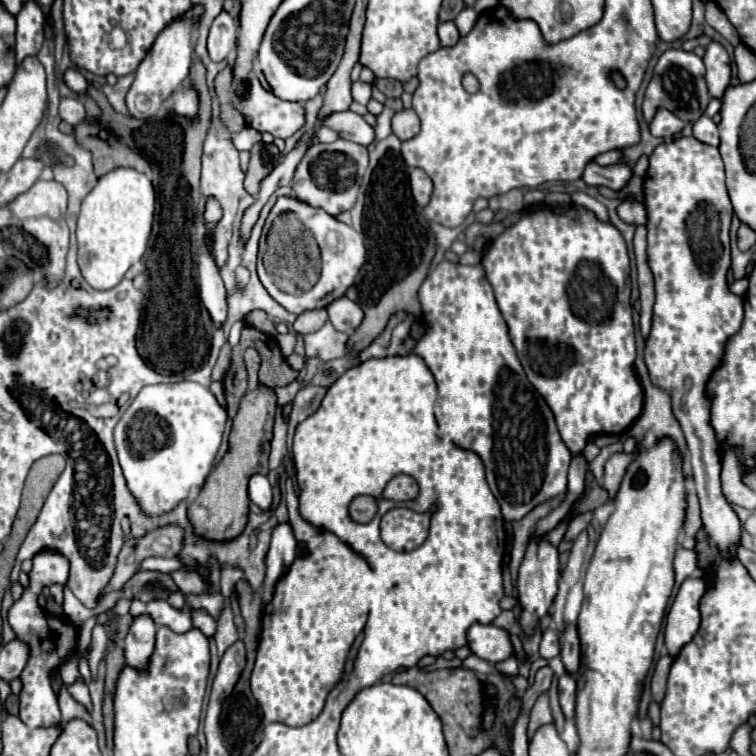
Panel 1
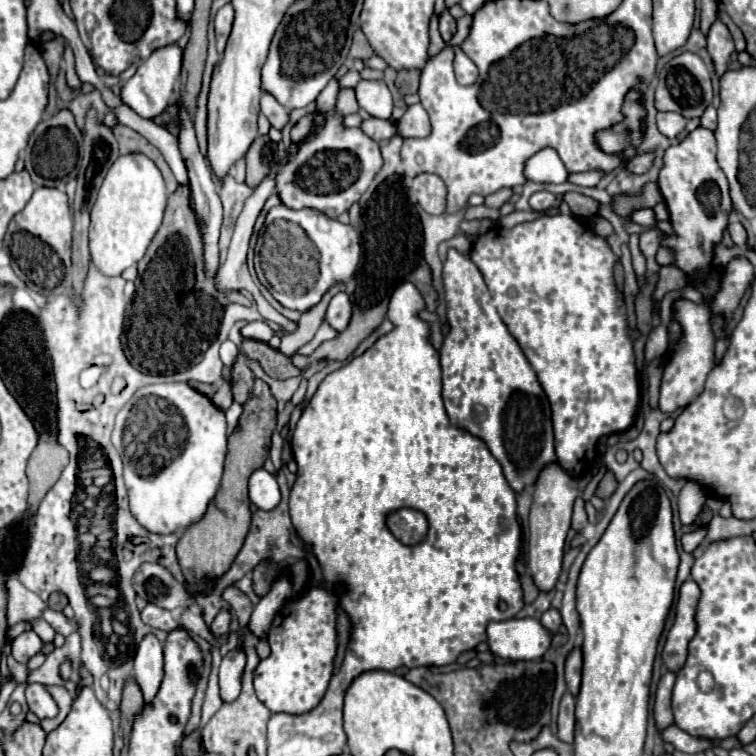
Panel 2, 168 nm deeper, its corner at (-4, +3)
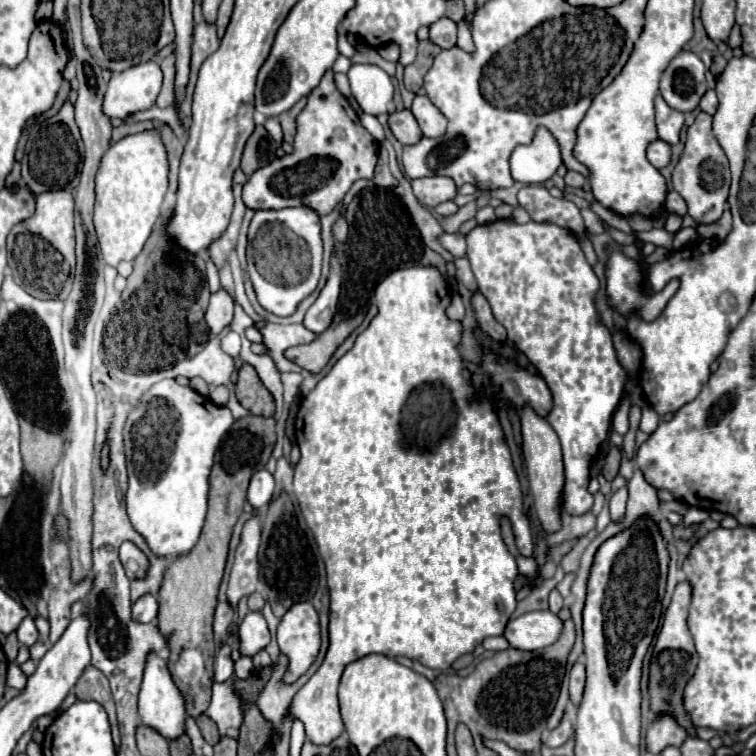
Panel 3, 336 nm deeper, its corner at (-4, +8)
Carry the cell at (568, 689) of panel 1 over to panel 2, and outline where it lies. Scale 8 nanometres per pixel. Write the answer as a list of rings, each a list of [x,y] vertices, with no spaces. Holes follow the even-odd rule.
[[[566,692],[560,702],[558,716],[558,738],[572,744],[574,742],[574,696]]]

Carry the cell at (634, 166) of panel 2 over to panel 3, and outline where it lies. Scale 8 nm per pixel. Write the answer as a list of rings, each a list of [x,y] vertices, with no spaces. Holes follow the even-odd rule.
[[[656,139],[656,141],[648,147],[648,161],[650,161],[654,167],[658,167],[658,169],[662,169],[662,167],[666,167],[666,165],[670,163],[670,155],[672,155],[670,145],[664,143],[664,141],[660,141],[660,139]]]

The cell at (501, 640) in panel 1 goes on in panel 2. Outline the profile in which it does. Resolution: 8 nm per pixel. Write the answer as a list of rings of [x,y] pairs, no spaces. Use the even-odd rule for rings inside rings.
[[[536,618],[490,622],[488,648],[504,660],[536,660],[550,648],[550,634]]]

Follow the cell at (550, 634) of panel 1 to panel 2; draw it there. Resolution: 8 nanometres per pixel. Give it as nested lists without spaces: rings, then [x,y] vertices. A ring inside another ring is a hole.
[[[548,608],[548,610],[542,614],[540,622],[542,622],[542,626],[544,626],[552,636],[554,636],[554,634],[560,630],[560,626],[562,626],[562,618],[560,618],[560,612],[558,612],[556,608]]]

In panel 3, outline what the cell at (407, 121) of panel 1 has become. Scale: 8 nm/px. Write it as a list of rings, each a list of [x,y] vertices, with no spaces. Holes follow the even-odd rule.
[[[416,95],[412,103],[412,113],[426,137],[440,137],[446,133],[448,121],[444,113],[430,101],[428,95]]]

